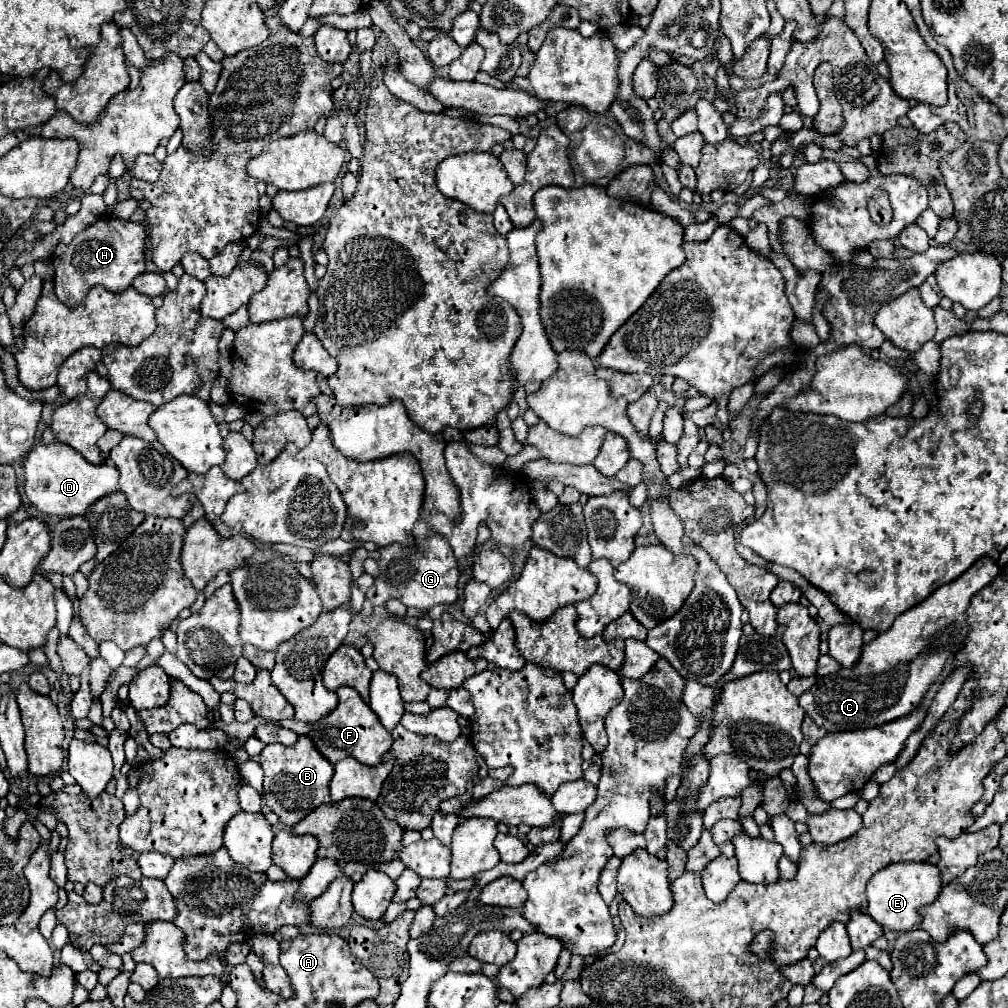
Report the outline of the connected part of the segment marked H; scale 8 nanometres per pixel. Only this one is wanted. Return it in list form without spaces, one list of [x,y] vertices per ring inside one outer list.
[[[102,216],[96,224],[82,230],[70,244],[58,244],[58,248],[50,254],[50,262],[54,266],[54,288],[56,296],[74,306],[80,302],[92,286],[104,286],[112,292],[124,292],[130,288],[132,280],[146,270],[144,264],[144,226],[120,218]]]

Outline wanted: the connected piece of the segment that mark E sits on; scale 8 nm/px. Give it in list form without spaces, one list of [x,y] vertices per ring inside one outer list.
[[[930,862],[890,864],[880,872],[876,872],[866,886],[868,914],[884,928],[890,928],[896,932],[908,932],[920,924],[918,910],[926,904],[932,904],[940,894],[940,890],[942,890],[942,878],[940,878],[938,866]]]

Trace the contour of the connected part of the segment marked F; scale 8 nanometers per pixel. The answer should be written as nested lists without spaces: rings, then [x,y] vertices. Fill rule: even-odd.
[[[342,686],[336,690],[338,694],[338,706],[318,722],[310,726],[310,738],[316,746],[316,750],[328,760],[328,762],[338,762],[342,758],[356,758],[358,762],[366,766],[374,766],[376,762],[382,760],[382,754],[390,750],[392,746],[392,736],[386,728],[382,728],[378,716],[370,710],[370,706],[360,698],[360,694],[354,688]],[[316,734],[316,738],[314,738]]]

